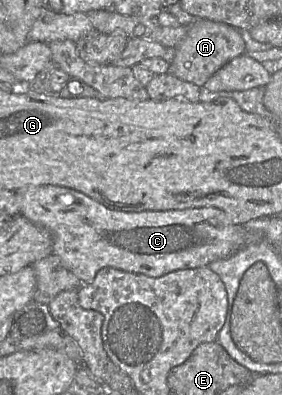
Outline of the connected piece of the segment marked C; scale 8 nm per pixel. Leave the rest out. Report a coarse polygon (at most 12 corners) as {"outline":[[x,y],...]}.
{"outline":[[56,185],[20,215],[83,284],[160,277],[253,242],[219,208],[127,212]]}

